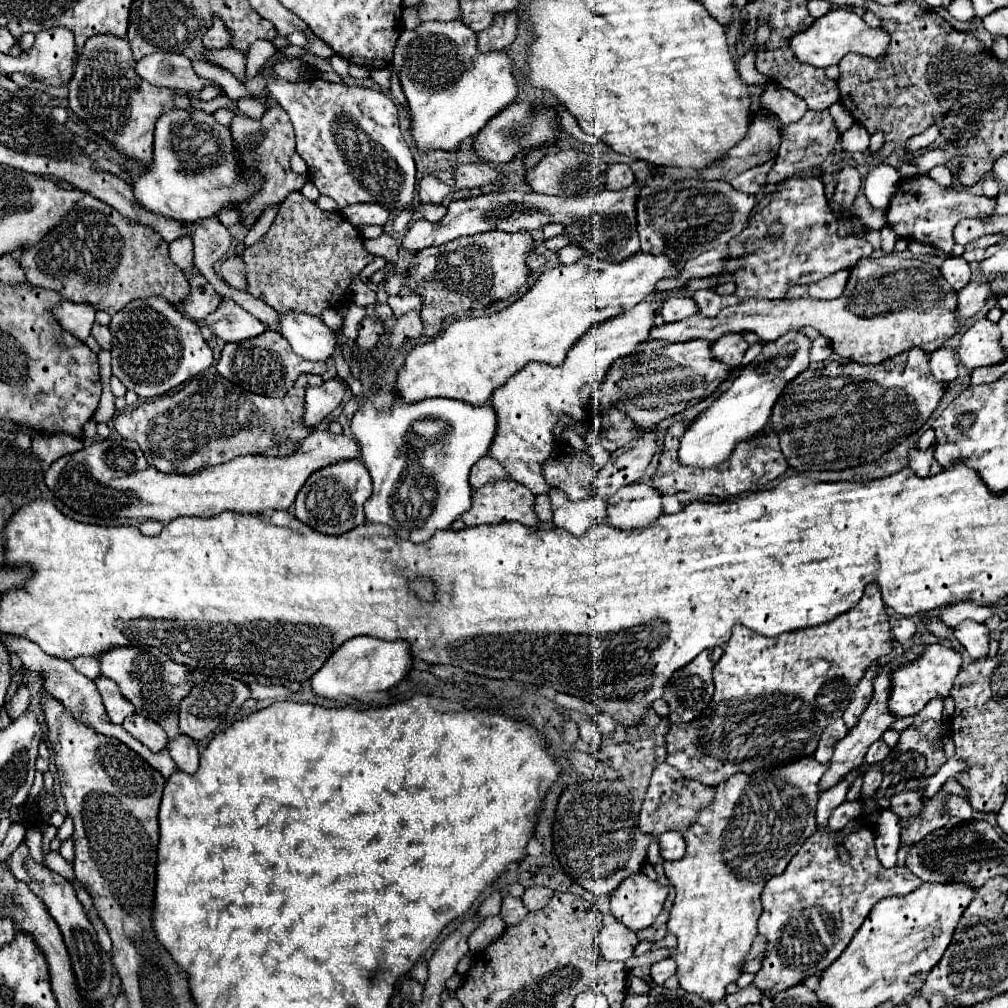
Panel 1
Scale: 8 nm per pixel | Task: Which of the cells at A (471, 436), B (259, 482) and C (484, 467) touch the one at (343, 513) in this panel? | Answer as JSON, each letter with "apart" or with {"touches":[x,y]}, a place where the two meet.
{"A":{"touches":[371,487]},"B":{"touches":[316,470]},"C":"apart"}

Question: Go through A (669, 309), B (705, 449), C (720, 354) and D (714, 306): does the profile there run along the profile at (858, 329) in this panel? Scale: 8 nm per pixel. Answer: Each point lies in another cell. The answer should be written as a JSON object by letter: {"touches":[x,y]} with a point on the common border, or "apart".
{"A":{"touches":[682,318]},"B":{"touches":[781,335]},"C":{"touches":[724,334]},"D":{"touches":[719,311]}}

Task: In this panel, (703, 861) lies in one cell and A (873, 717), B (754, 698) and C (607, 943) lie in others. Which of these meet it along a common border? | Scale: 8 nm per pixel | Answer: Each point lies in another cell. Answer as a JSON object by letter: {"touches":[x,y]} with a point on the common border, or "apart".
{"A":{"touches":[821,777]},"B":{"touches":[763,769]},"C":"apart"}

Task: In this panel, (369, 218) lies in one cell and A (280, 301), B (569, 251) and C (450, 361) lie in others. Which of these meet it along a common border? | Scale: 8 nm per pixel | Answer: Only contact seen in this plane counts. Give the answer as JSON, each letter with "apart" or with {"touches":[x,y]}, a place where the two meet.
{"A":{"touches":[348,221]},"B":"apart","C":"apart"}

